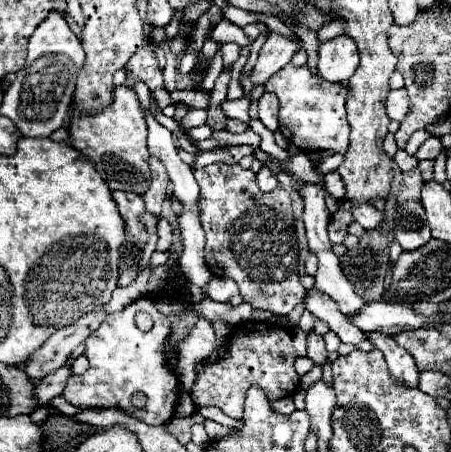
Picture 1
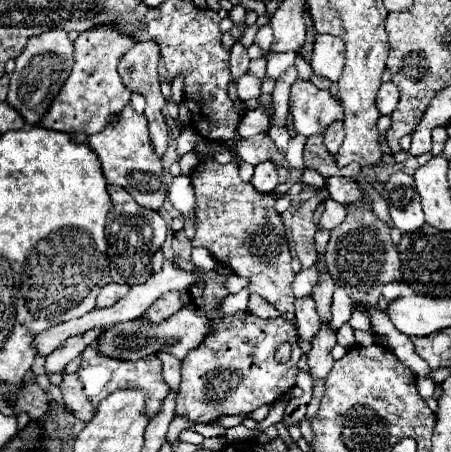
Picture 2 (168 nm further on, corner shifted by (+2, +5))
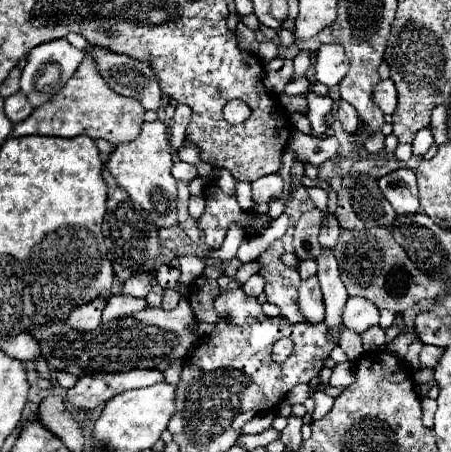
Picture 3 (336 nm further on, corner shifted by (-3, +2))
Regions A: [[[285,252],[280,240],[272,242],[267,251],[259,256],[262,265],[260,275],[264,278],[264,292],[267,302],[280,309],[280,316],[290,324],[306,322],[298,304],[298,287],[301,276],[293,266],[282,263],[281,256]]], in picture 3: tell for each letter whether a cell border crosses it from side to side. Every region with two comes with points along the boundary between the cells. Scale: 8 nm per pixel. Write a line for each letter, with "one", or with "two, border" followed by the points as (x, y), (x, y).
A: one

